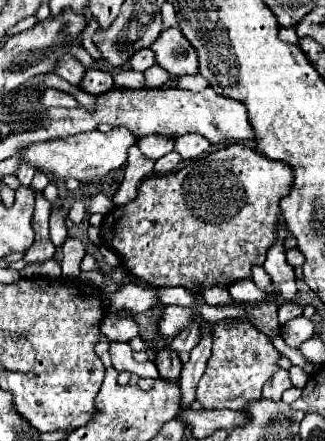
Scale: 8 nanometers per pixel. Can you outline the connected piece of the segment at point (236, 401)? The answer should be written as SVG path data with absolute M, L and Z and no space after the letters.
M221 319L211 325L213 353L197 387L197 401L203 409L245 409L249 403L261 399L263 385L277 373L281 353L273 347L269 337L245 319Z

